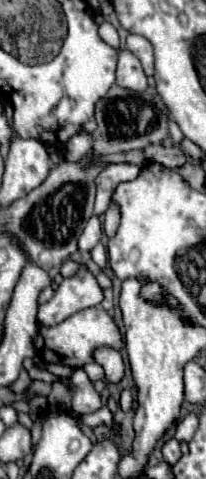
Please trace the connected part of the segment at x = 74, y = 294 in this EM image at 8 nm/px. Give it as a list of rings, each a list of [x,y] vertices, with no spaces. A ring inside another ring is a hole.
[[[79,266],[77,274],[65,278],[55,290],[53,298],[39,306],[37,320],[43,326],[55,326],[79,310],[99,306],[101,300],[103,290],[99,288],[95,276],[85,266]]]

